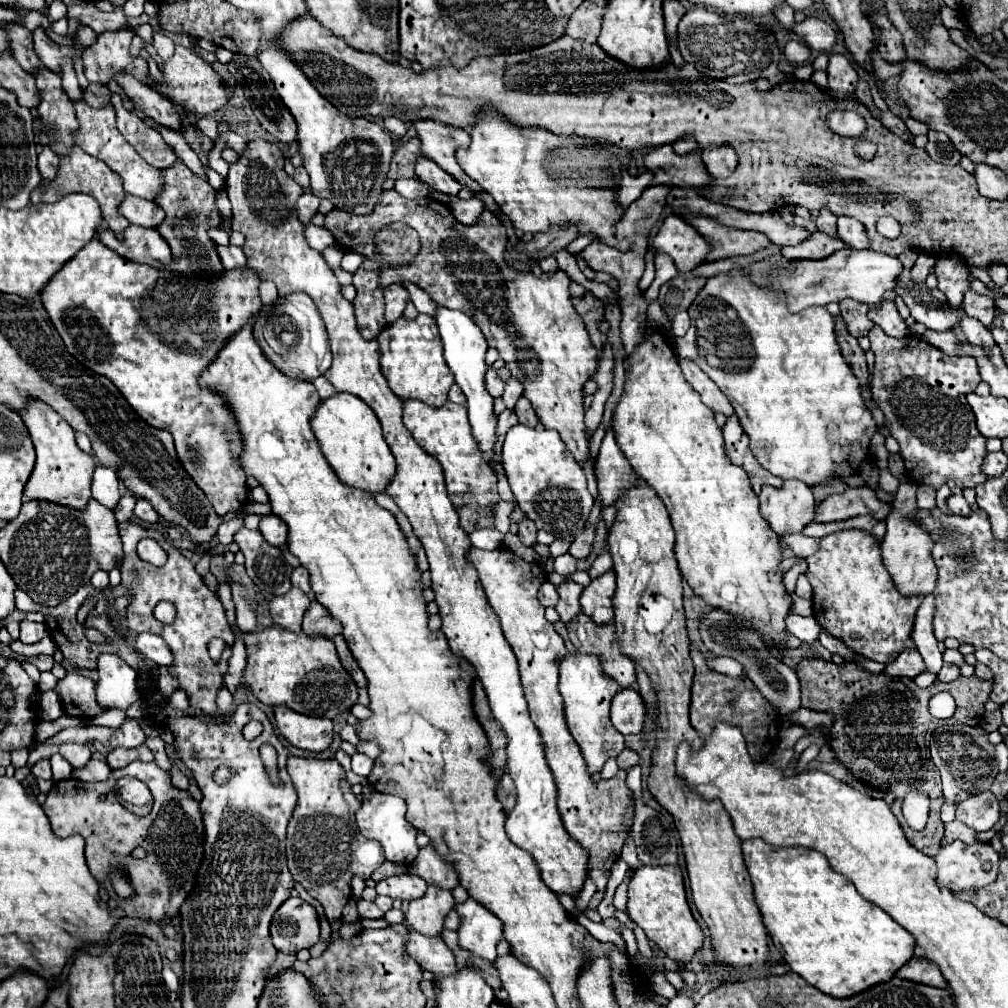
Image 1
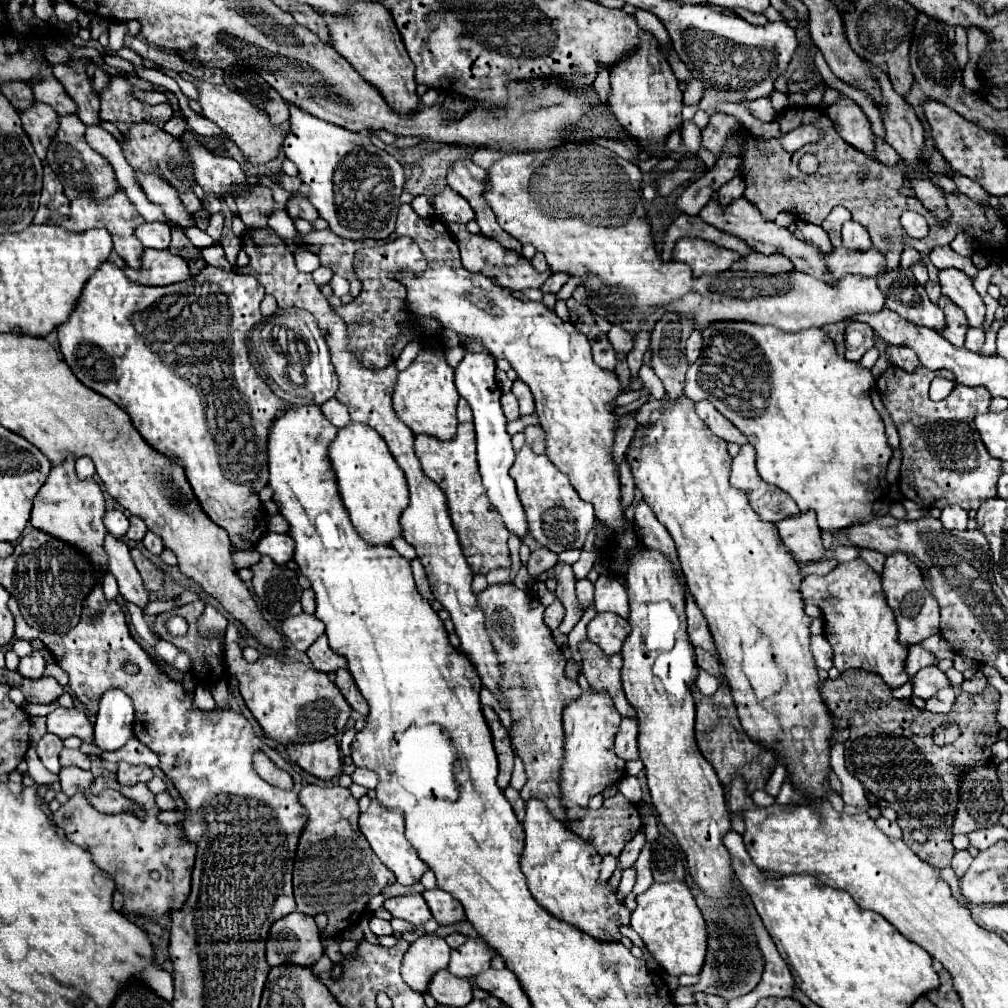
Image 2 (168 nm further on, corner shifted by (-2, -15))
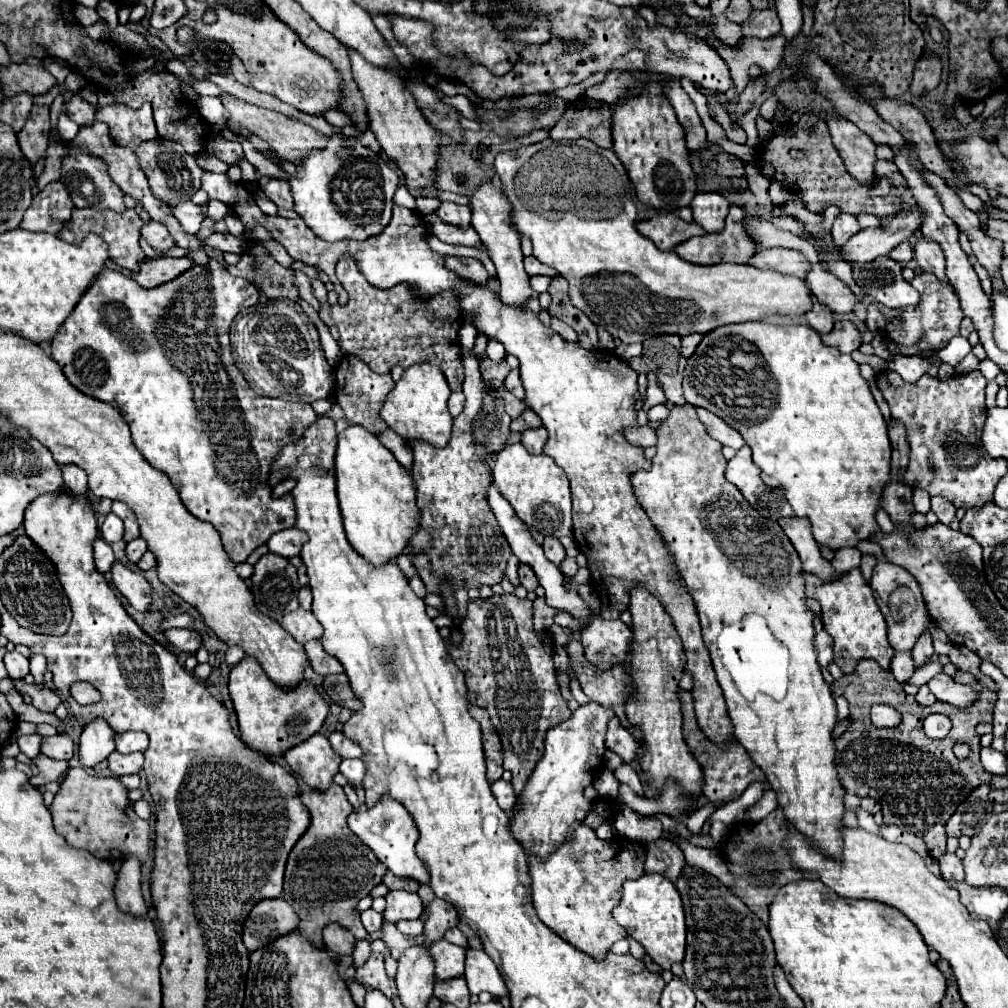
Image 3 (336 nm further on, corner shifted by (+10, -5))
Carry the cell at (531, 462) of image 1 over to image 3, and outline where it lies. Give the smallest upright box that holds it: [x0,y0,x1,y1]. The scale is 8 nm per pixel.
[492,442,572,538]

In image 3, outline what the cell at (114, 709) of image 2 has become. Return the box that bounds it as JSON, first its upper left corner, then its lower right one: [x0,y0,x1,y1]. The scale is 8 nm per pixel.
[80,718,116,768]

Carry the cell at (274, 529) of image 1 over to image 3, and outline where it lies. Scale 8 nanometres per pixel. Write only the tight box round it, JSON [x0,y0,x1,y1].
[266,528,306,558]

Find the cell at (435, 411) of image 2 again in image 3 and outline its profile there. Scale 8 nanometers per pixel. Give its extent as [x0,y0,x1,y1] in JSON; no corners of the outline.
[380,364,452,448]

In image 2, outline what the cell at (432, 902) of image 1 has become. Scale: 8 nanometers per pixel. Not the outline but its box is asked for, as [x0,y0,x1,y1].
[402,934,450,994]

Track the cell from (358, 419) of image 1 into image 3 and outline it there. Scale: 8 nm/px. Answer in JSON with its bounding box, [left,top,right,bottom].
[334,424,420,566]

